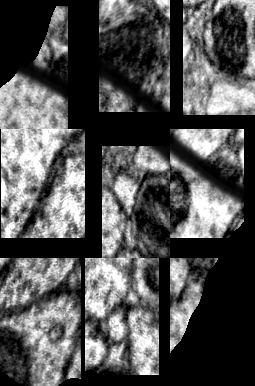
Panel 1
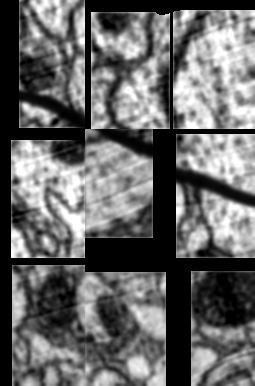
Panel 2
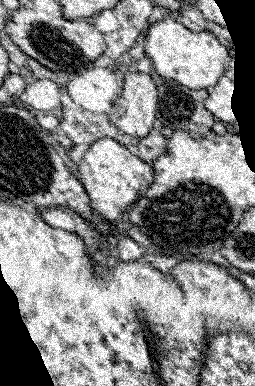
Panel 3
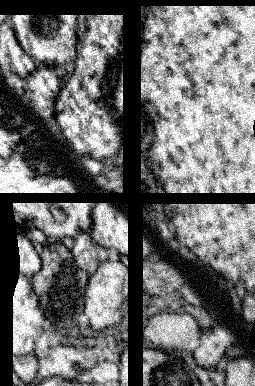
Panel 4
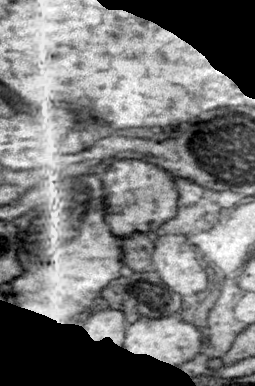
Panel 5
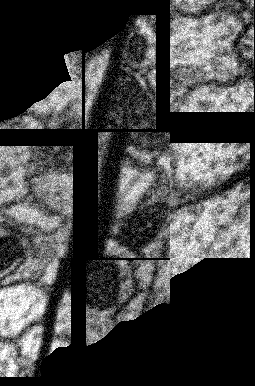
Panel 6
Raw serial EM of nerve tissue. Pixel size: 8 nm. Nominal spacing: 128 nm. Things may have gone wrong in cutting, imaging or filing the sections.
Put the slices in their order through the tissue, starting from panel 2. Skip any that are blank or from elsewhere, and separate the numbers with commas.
2, 4, 5, 3, 1, 6

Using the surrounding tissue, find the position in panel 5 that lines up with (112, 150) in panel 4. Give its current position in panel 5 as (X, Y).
(60, 121)

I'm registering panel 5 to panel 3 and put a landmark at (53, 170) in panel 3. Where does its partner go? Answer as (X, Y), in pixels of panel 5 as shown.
(191, 160)

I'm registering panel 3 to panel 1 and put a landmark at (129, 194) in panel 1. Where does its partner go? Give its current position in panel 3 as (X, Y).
(128, 242)

